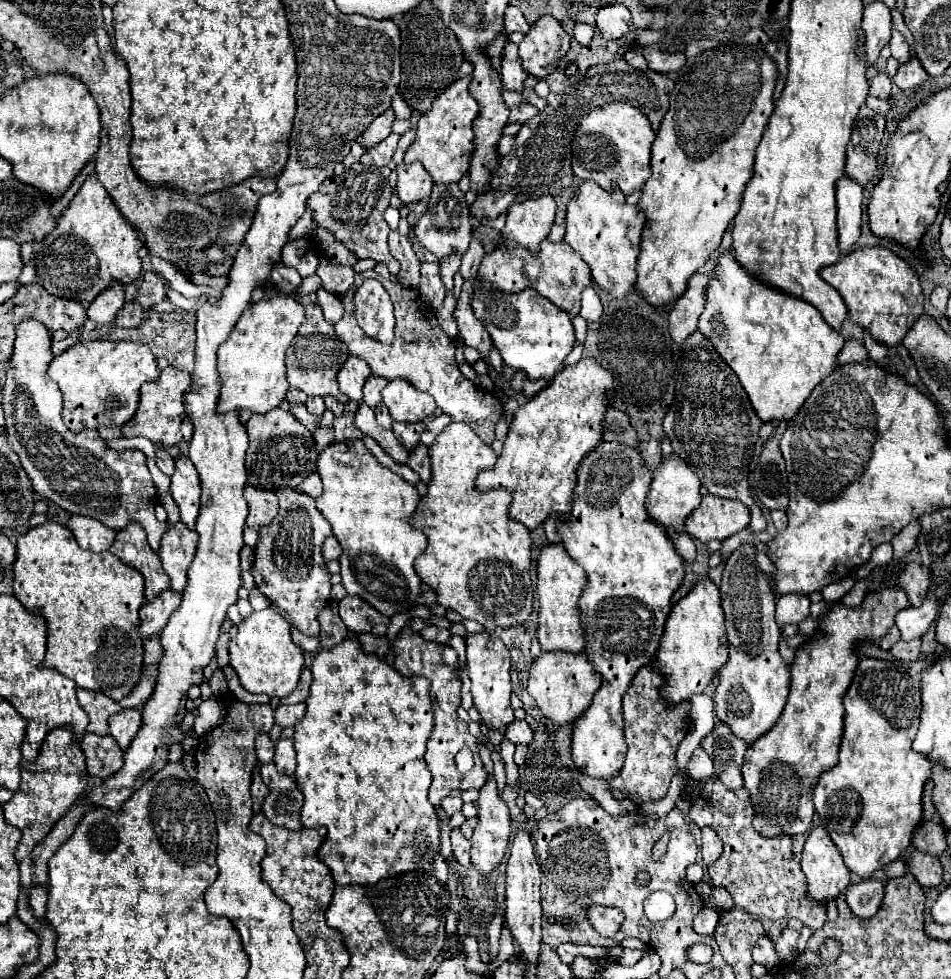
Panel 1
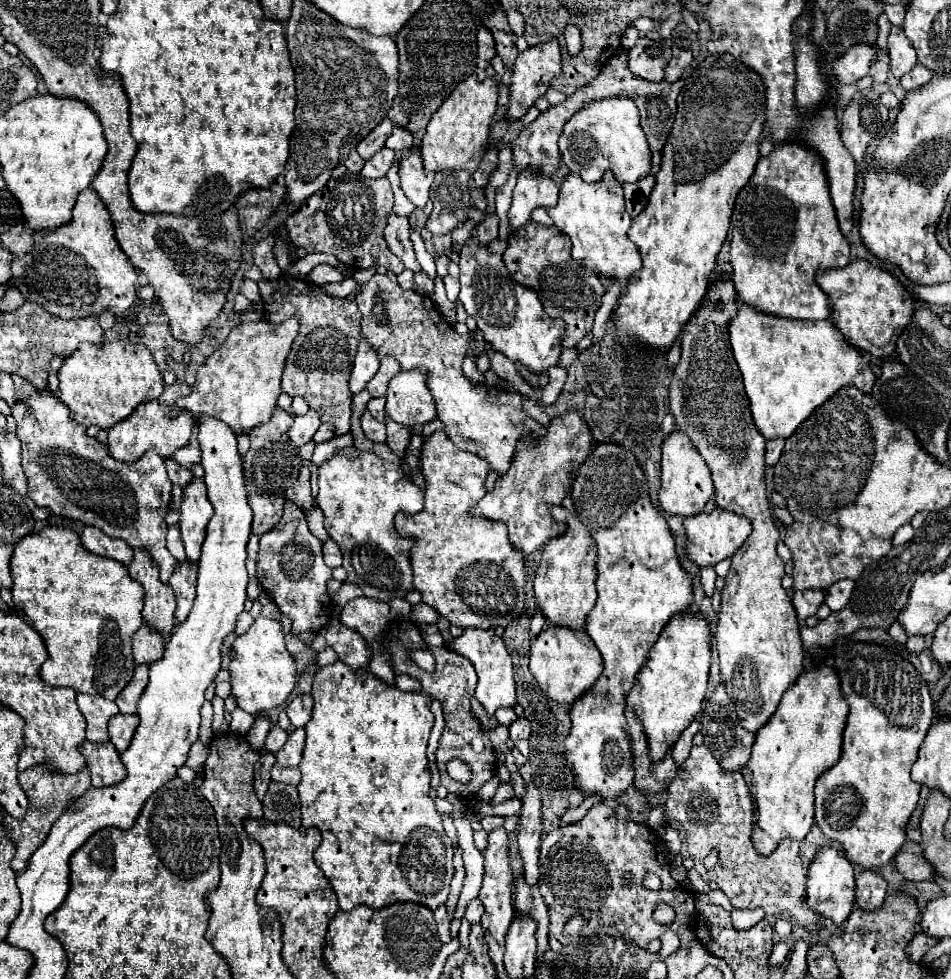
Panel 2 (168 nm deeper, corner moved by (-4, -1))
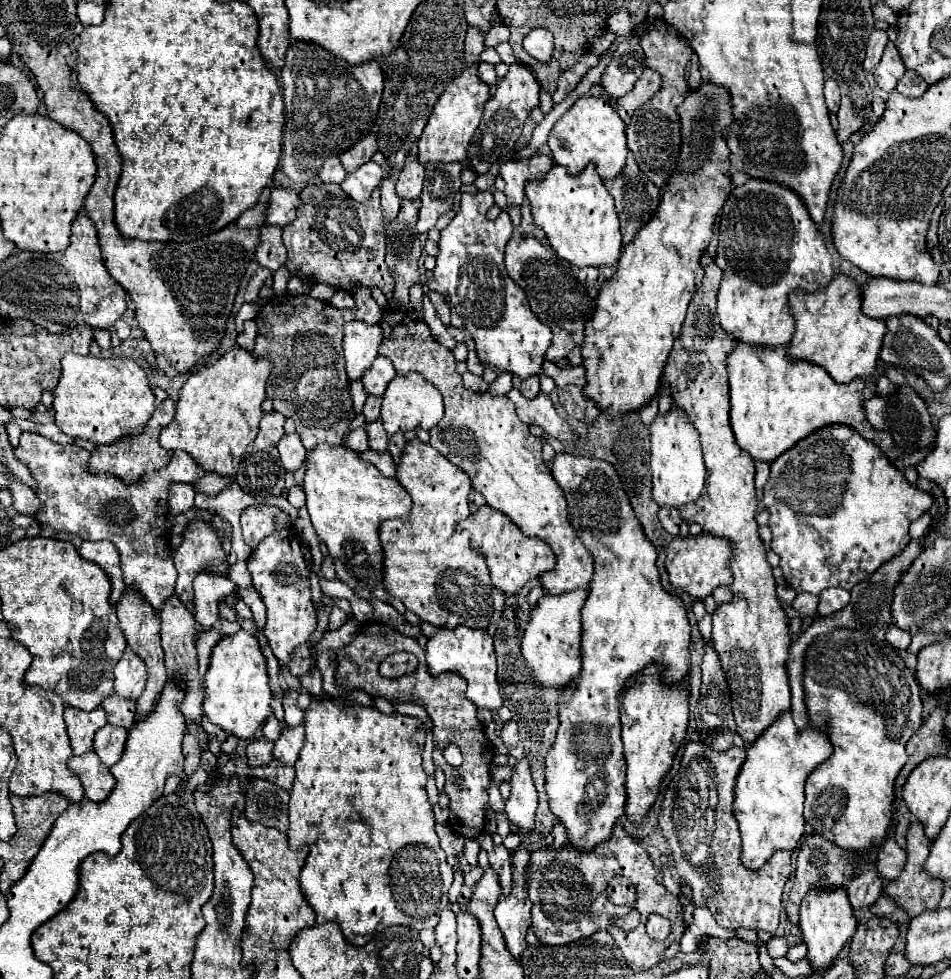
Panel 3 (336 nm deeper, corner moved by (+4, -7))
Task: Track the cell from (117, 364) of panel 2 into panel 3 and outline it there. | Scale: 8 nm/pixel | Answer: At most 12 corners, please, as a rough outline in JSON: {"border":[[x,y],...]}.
{"border":[[66,353],[56,425],[108,445],[156,403],[130,357]]}

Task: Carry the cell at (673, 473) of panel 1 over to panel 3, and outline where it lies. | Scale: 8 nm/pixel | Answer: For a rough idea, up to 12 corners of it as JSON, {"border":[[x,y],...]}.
{"border":[[676,407],[652,421],[658,507],[700,497],[706,467],[696,429]]}

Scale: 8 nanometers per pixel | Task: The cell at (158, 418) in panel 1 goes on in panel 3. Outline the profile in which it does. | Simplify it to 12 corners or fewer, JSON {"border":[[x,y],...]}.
{"border":[[162,401],[136,437],[98,445],[90,473],[112,473],[126,483],[164,467],[172,453],[158,435],[176,401]]}

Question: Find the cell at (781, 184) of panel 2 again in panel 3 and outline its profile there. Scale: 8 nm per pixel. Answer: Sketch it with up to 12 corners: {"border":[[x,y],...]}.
{"border":[[732,189],[714,261],[722,329],[792,339],[788,295],[832,253],[798,193]]}

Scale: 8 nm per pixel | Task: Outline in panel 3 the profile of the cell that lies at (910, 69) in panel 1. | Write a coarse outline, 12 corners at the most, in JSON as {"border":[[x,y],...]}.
{"border":[[906,71],[896,91],[906,97],[920,97],[926,81],[916,71]]}

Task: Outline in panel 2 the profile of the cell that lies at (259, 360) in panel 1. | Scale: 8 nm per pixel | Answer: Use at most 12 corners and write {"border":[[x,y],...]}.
{"border":[[298,319],[240,323],[174,403],[236,435],[272,417]]}

